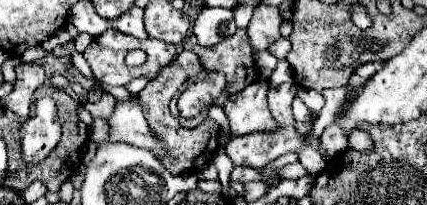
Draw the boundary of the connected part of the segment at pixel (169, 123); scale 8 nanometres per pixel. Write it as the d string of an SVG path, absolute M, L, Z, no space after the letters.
M182 51L174 59L174 63L170 63L166 69L162 69L162 73L158 75L158 79L154 79L154 83L148 83L140 91L140 105L142 105L142 111L146 115L150 129L154 131L154 135L164 139L164 143L168 143L168 157L162 159L162 163L166 165L166 169L172 175L182 175L182 173L200 169L202 163L210 161L212 153L218 149L220 125L216 121L202 121L194 129L184 129L168 109L168 103L176 95L176 91L182 87L182 81L188 81L190 73L200 73L200 71L204 71L204 67L198 63L198 55L192 51Z

